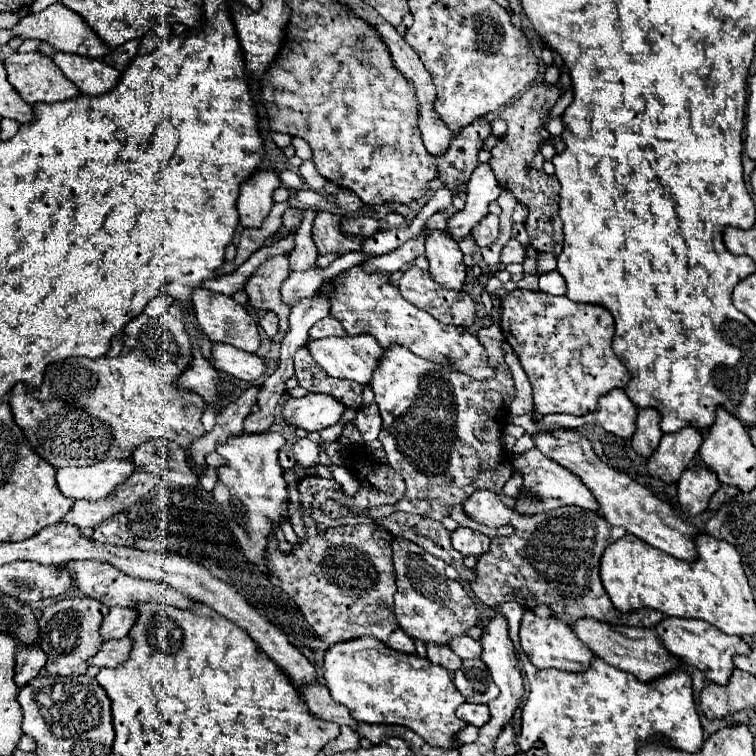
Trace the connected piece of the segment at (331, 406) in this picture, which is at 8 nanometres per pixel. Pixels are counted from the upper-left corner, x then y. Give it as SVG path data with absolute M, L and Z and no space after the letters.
M307 394L303 398L289 398L283 404L283 418L287 424L301 426L309 432L333 426L345 414L343 404L327 394Z

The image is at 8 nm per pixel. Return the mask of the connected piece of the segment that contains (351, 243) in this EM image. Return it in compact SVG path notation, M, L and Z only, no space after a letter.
M317 212L313 222L313 240L319 248L319 254L335 252L337 256L343 256L347 252L357 252L361 248L363 238L343 236L343 232L339 232L339 220L343 220L341 214Z

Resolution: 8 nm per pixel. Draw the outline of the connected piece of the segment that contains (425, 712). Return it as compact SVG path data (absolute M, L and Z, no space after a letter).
M363 636L331 646L325 652L323 670L333 700L345 704L355 720L367 724L401 724L433 746L457 746L455 732L465 728L465 724L455 716L455 710L465 700L455 688L451 674L431 664L427 656L395 652L385 648L381 640Z

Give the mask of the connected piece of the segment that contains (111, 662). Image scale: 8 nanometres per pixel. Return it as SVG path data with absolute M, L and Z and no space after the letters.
M125 636L121 640L103 642L99 652L91 658L91 666L97 666L97 668L117 666L117 664L121 664L121 662L125 662L129 658L129 650L131 650L129 636Z

